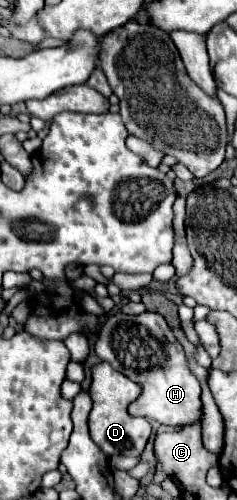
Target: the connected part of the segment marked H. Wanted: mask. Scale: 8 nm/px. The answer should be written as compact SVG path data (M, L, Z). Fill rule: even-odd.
M114 311L100 323L94 351L102 361L108 361L114 369L142 387L140 397L128 409L130 415L148 417L170 427L184 427L200 421L200 383L188 371L184 349L160 313L146 311L142 315L126 317L122 311Z

